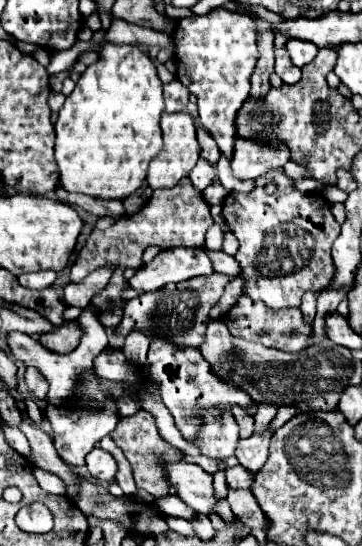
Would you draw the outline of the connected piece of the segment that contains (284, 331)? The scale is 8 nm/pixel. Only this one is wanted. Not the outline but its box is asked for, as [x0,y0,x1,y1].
[223,296,313,352]

